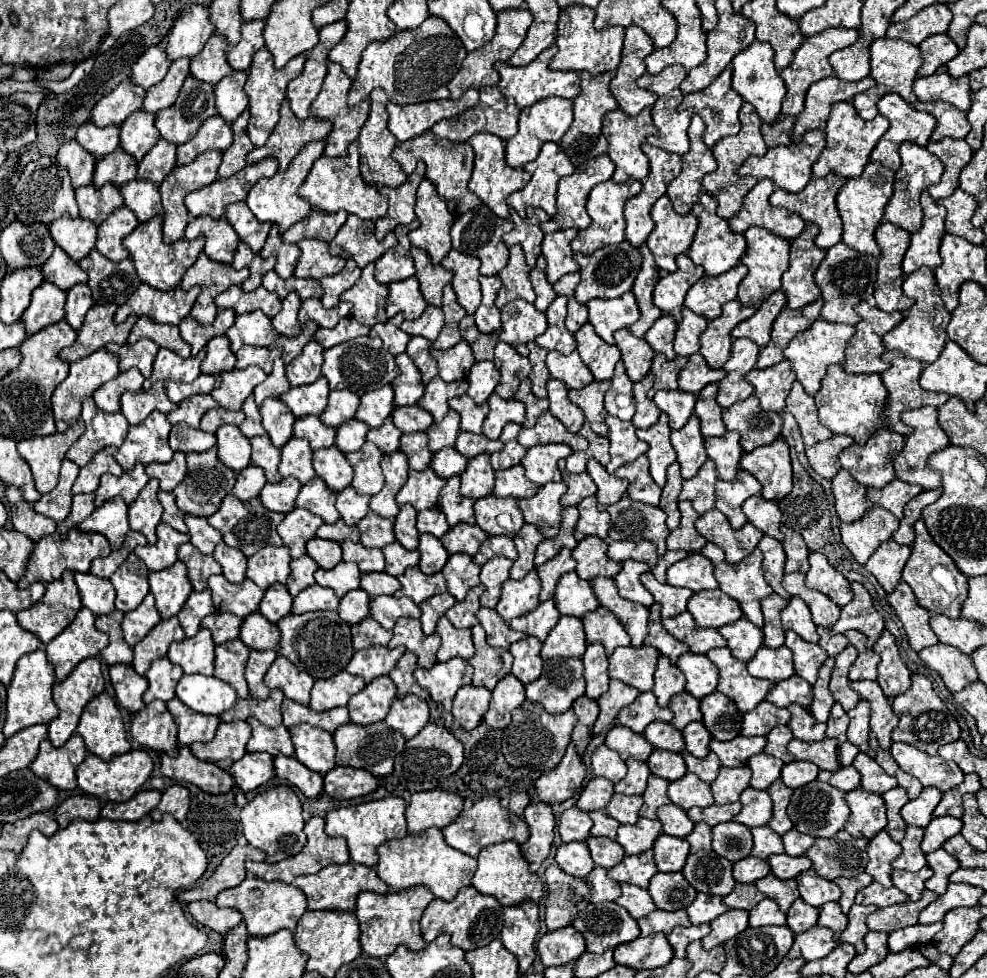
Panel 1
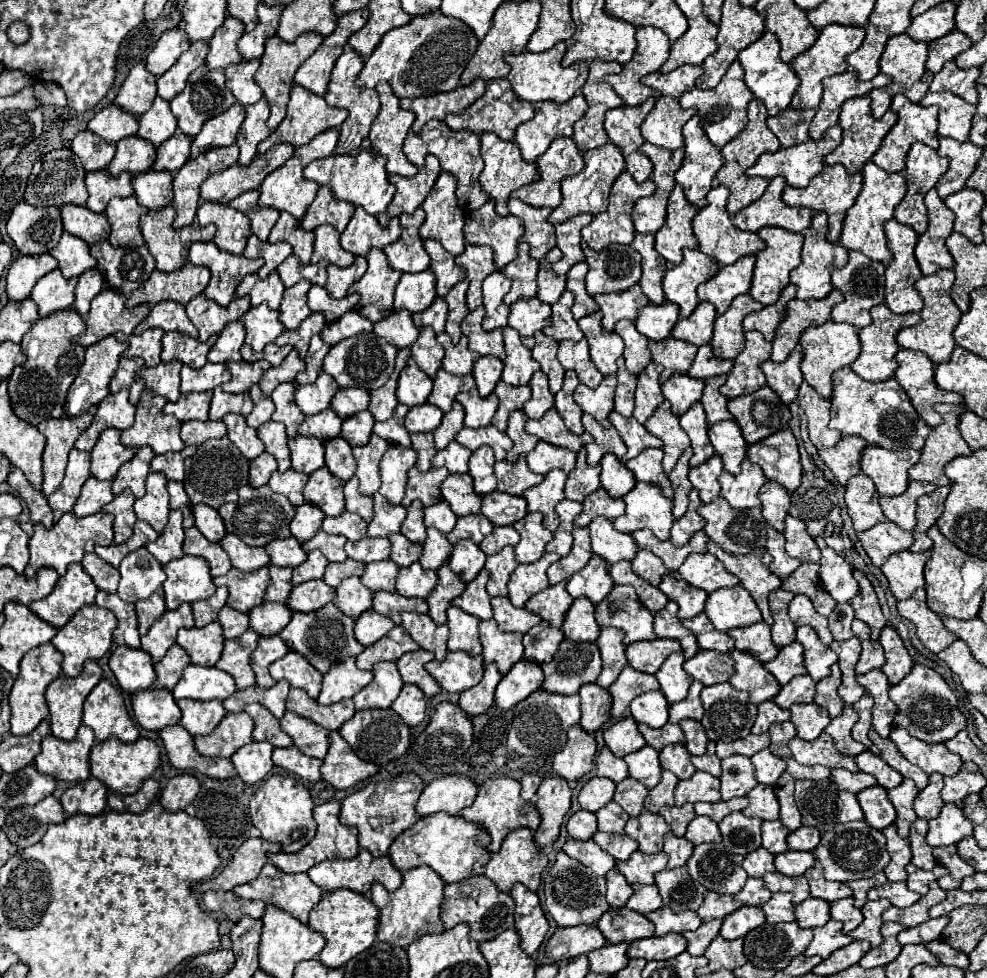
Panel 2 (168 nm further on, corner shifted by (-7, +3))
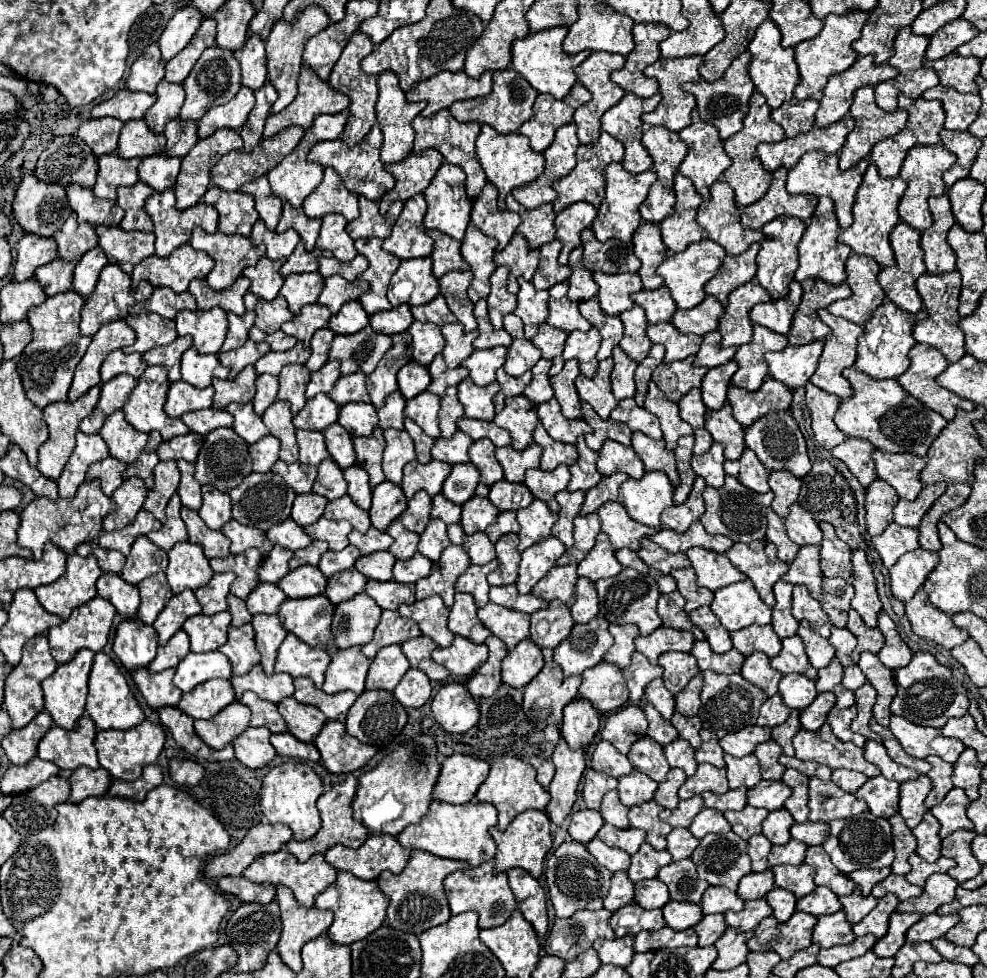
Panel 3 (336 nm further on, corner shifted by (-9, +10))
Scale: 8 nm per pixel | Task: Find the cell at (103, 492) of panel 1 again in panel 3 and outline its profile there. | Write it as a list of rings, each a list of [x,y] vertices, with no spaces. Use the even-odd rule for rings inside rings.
[[[150,432],[148,444],[146,444],[146,448],[144,448],[144,454],[142,454],[136,462],[132,462],[132,464],[128,466],[128,470],[124,472],[124,478],[138,476],[138,478],[144,480],[146,488],[154,488],[154,476],[152,476],[152,472],[154,472],[154,466],[160,462],[160,460],[158,460],[158,454],[156,454],[156,448],[158,448],[160,442],[162,442],[160,434],[158,434],[158,432]]]

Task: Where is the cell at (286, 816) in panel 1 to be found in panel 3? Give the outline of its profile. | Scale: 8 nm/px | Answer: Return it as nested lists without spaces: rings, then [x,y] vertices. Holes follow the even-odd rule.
[[[286,762],[274,766],[260,790],[260,808],[270,824],[288,824],[294,832],[294,840],[308,840],[320,828],[320,814],[316,800],[322,794],[322,778],[306,762]]]

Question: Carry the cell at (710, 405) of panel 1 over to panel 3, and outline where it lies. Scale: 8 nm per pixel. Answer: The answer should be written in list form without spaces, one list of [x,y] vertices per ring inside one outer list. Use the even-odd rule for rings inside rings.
[[[730,360],[728,364],[710,368],[706,372],[700,390],[702,390],[702,400],[710,410],[718,410],[726,402],[726,394],[728,394],[728,388],[736,370],[738,370],[738,364]]]

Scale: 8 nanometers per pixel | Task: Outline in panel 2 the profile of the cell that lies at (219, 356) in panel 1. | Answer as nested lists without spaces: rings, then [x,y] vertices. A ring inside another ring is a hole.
[[[238,321],[228,323],[222,333],[218,335],[218,341],[208,353],[210,363],[228,363],[228,361],[242,361],[240,347],[244,343],[244,327],[240,327]]]

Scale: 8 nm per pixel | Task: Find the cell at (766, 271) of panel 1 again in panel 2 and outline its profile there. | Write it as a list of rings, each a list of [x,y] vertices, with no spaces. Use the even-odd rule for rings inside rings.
[[[762,227],[758,231],[758,235],[766,243],[766,247],[756,253],[756,265],[754,265],[750,295],[762,305],[772,305],[778,299],[780,291],[788,285],[790,271],[800,265],[802,235],[800,233],[790,233],[788,229],[782,229],[782,227]]]

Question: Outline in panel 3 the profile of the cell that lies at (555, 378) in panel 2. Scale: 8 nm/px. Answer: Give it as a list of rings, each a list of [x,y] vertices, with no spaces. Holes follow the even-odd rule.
[[[542,324],[538,334],[532,338],[534,346],[542,352],[542,358],[552,362],[550,368],[550,376],[560,374],[562,366],[564,366],[564,358],[562,358],[562,350],[564,350],[564,342],[568,338],[568,332],[560,330],[560,328],[552,328],[550,324]]]

